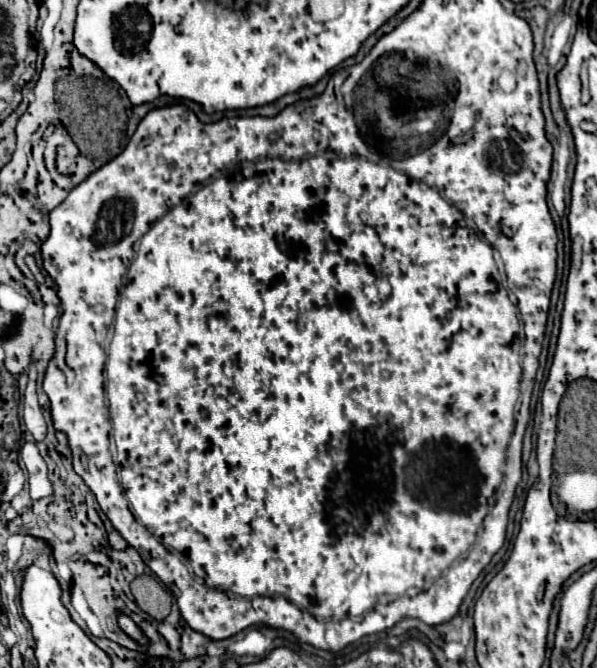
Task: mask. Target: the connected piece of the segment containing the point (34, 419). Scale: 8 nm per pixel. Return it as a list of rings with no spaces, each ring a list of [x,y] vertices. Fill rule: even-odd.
[[[31,366],[29,368],[29,384],[27,384],[25,402],[23,402],[23,420],[25,420],[25,426],[31,432],[31,436],[39,442],[47,434],[47,424],[45,424],[45,418],[43,418],[39,402],[37,402],[35,384],[37,384],[37,370],[35,370],[35,366]]]

